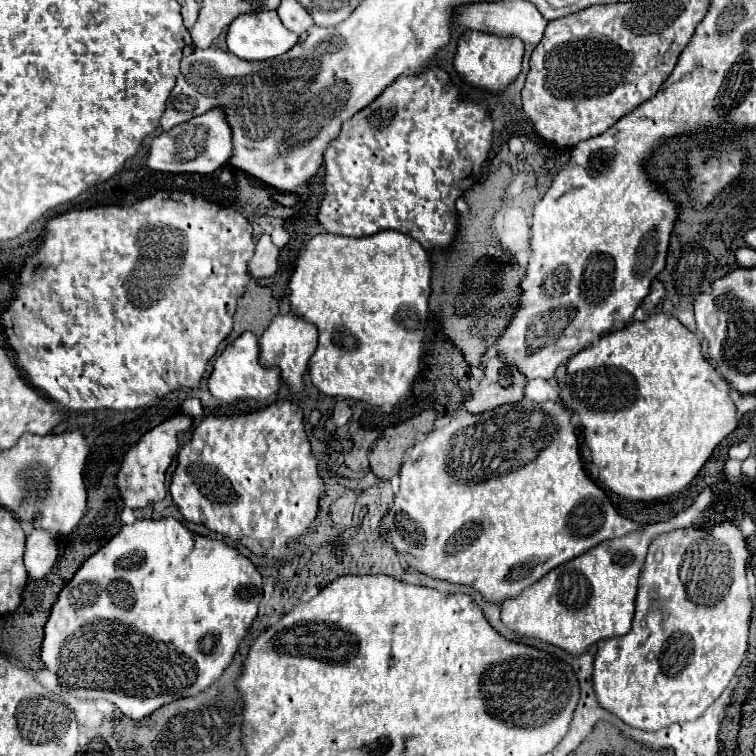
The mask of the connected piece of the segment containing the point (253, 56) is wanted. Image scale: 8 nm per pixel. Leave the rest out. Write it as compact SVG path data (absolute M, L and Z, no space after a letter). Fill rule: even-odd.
M261 11L261 13L245 13L239 15L227 31L227 49L237 55L239 59L247 59L247 61L265 61L277 55L287 53L295 43L297 43L297 35L289 29L283 27L277 11Z

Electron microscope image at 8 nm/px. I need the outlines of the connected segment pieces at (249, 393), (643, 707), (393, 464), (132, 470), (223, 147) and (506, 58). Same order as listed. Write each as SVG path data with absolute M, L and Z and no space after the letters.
M245 331L231 345L227 345L225 351L215 359L213 373L209 375L207 383L209 383L209 391L213 397L217 397L225 403L233 403L235 399L245 399L245 397L265 399L265 397L277 393L281 377L279 377L279 367L263 367L259 363L257 335L251 331Z
M721 521L709 529L673 529L669 533L663 533L655 537L649 545L649 553L639 577L639 593L637 593L637 607L635 607L635 619L633 619L633 629L623 635L623 637L613 637L613 639L603 639L597 643L597 655L595 655L595 671L593 671L593 685L595 685L595 695L601 703L603 709L609 713L617 715L621 721L635 729L643 731L659 731L663 727L669 727L679 721L689 721L697 719L729 685L733 679L735 671L745 659L747 653L747 637L749 637L749 619L751 619L751 601L749 601L749 591L747 591L747 579L745 579L745 567L747 567L747 547L743 541L741 531L727 521Z
M431 411L421 413L401 425L387 427L383 435L373 443L369 451L369 467L377 479L391 479L399 467L403 451L407 451L419 435L427 433L433 427L435 415Z
M185 413L173 415L167 421L159 423L155 429L151 429L147 441L141 439L137 445L133 445L125 453L119 473L117 473L117 489L119 489L119 495L127 507L143 509L151 503L165 499L165 493L167 493L165 471L169 469L169 465L173 463L173 457L177 455L177 449L179 449L177 435L179 435L179 431L187 431L191 427L191 423L193 423L193 419Z
M211 111L201 117L195 117L187 123L173 127L171 131L163 131L151 143L147 155L147 167L159 173L199 173L207 175L225 165L231 155L231 129L223 119L221 111Z
M465 31L459 37L455 53L455 71L473 87L487 91L501 91L515 81L521 73L521 61L525 55L525 45L519 37L495 37L483 31Z

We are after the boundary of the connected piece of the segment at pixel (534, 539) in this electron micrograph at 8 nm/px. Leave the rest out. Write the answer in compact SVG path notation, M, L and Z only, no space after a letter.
M523 397L519 403L511 403L507 407L497 407L495 411L487 411L487 415L465 415L465 411L457 411L449 425L445 425L437 431L431 431L429 435L425 435L423 441L415 443L409 449L407 459L399 471L399 477L401 477L401 489L383 519L383 527L381 527L383 535L387 539L391 539L395 549L409 563L409 567L413 567L419 573L425 573L429 577L435 577L435 579L443 579L443 581L459 583L459 585L471 585L487 601L493 601L497 605L501 605L509 597L519 595L525 587L539 581L543 575L547 575L557 565L561 565L573 557L579 557L581 553L593 549L601 541L613 539L613 537L623 537L637 529L637 523L625 519L615 511L615 507L607 499L605 491L597 483L593 483L589 479L589 475L585 473L583 461L579 457L579 439L577 439L575 427L571 425L571 411L565 409L565 405L557 403L557 401L537 403L537 401Z

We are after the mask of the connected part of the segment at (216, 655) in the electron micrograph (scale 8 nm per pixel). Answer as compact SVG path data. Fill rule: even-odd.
M173 517L159 519L159 521L139 519L133 525L123 525L121 531L105 547L101 547L91 559L87 559L87 563L81 565L81 569L75 573L71 583L63 587L63 591L59 593L57 603L53 605L51 617L45 625L45 639L43 639L41 659L43 659L45 667L51 673L57 675L57 679L63 687L67 687L67 689L87 689L87 691L91 691L91 695L93 693L105 695L103 699L111 701L113 705L117 705L117 709L123 715L137 721L137 719L143 719L143 709L157 709L157 707L161 707L165 703L171 703L175 699L191 697L191 695L201 693L203 689L207 689L215 679L219 679L223 675L223 671L231 665L239 643L245 639L251 623L255 621L261 597L263 597L261 573L255 569L251 559L241 555L237 549L225 545L223 541L209 539L209 537L203 537L203 535L195 535L183 523L179 523Z

